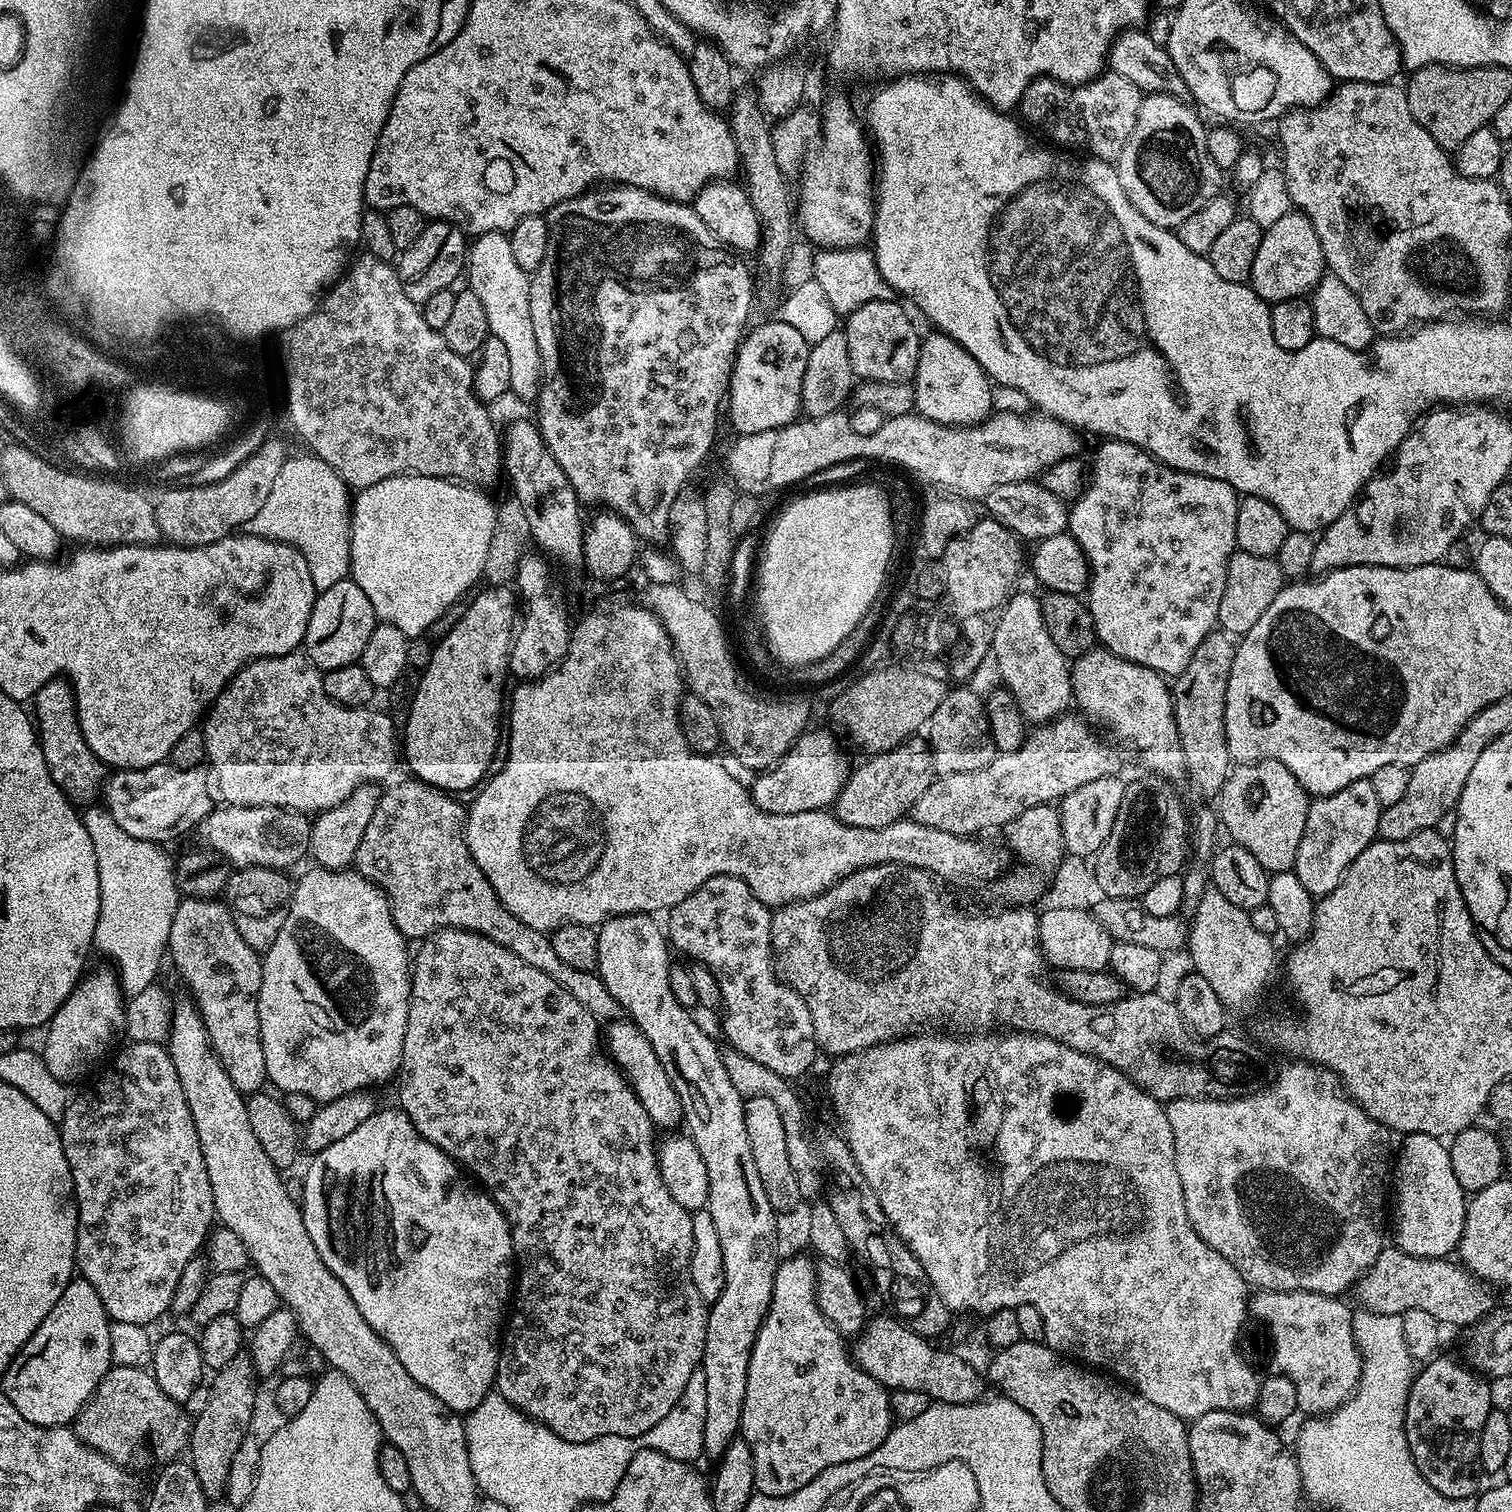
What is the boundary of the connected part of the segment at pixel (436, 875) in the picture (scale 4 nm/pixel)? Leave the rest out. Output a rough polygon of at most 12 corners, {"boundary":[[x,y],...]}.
{"boundary":[[407,779],[383,793],[355,871],[409,941],[477,932],[621,1019],[596,972],[502,906],[465,805]]}

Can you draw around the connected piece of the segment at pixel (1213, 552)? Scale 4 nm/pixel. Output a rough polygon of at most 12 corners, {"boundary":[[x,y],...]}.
{"boundary":[[1105,439],[1068,531],[1109,652],[1183,674],[1241,497]]}

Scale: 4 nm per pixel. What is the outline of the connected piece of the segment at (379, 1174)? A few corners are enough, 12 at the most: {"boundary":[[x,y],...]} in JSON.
{"boundary":[[381,1107],[311,1157],[310,1242],[406,1374],[493,1391],[512,1228]]}

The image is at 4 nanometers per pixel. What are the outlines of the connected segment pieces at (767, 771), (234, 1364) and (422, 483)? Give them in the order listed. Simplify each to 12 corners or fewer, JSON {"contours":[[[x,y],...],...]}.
{"contours":[[[805,730],[757,775],[770,814],[835,805],[850,763],[836,736]],[[240,1351],[212,1380],[187,1451],[209,1501],[256,1412],[256,1367]],[[391,476],[351,501],[350,579],[410,638],[481,583],[498,505]]]}

